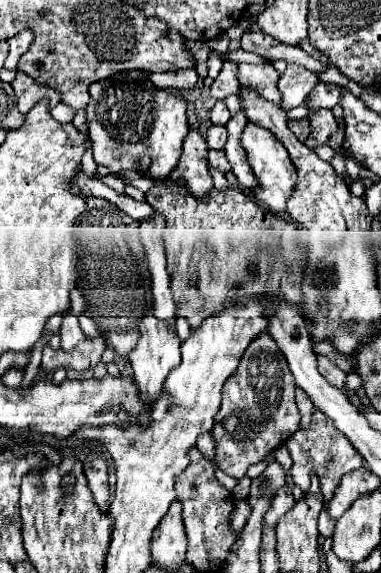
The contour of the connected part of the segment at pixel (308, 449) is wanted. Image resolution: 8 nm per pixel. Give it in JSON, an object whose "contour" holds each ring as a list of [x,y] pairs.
{"contour":[[[315,412],[311,426],[307,430],[303,430],[303,428],[297,430],[285,442],[285,446],[289,448],[289,454],[293,458],[293,468],[291,468],[293,482],[305,492],[309,488],[309,474],[317,472],[317,476],[321,480],[321,488],[323,488],[323,498],[325,500],[333,498],[333,490],[339,486],[341,478],[347,472],[353,472],[353,470],[363,466],[363,458],[357,454],[357,450],[353,450],[353,444],[321,412]]]}

